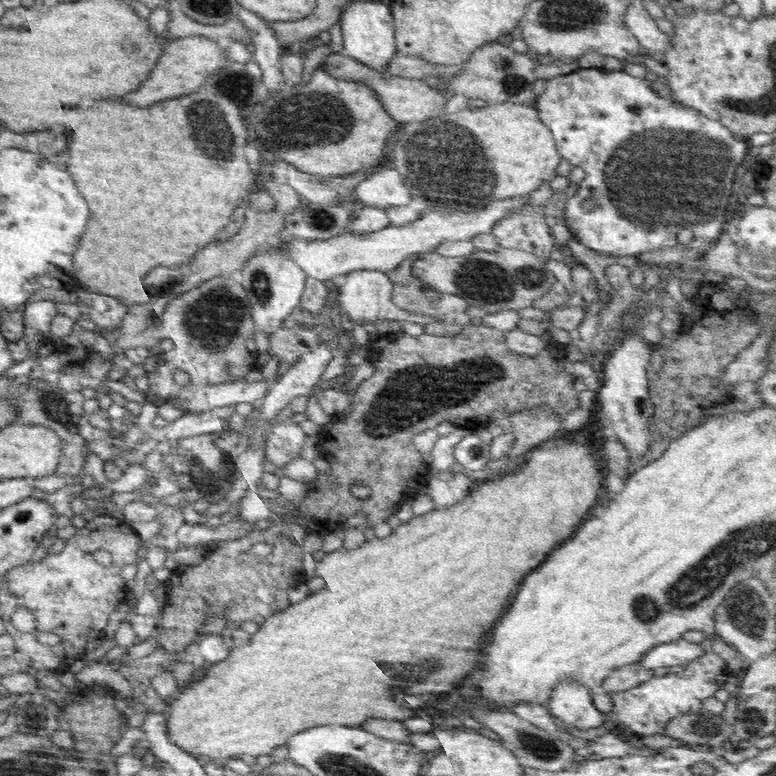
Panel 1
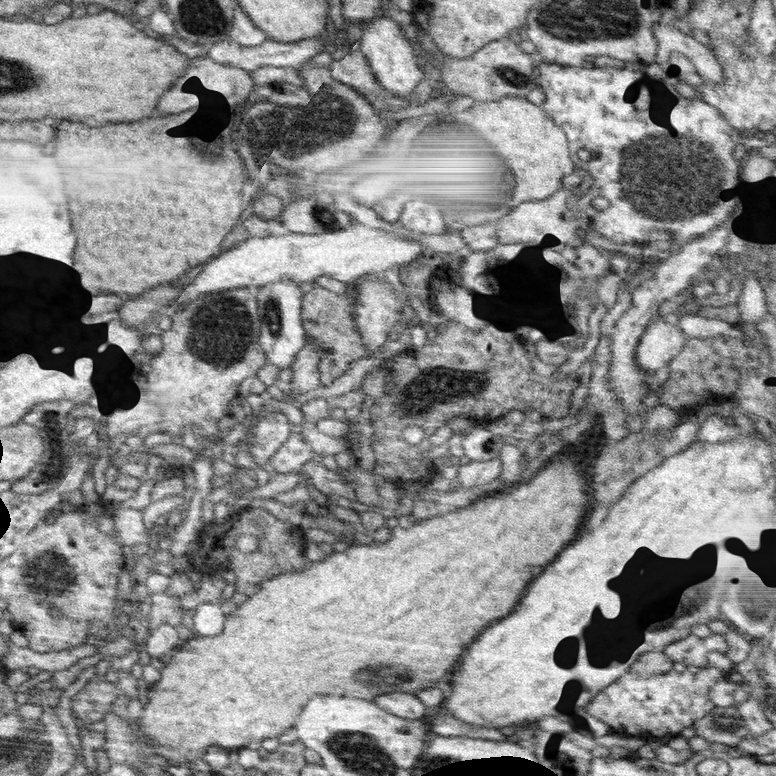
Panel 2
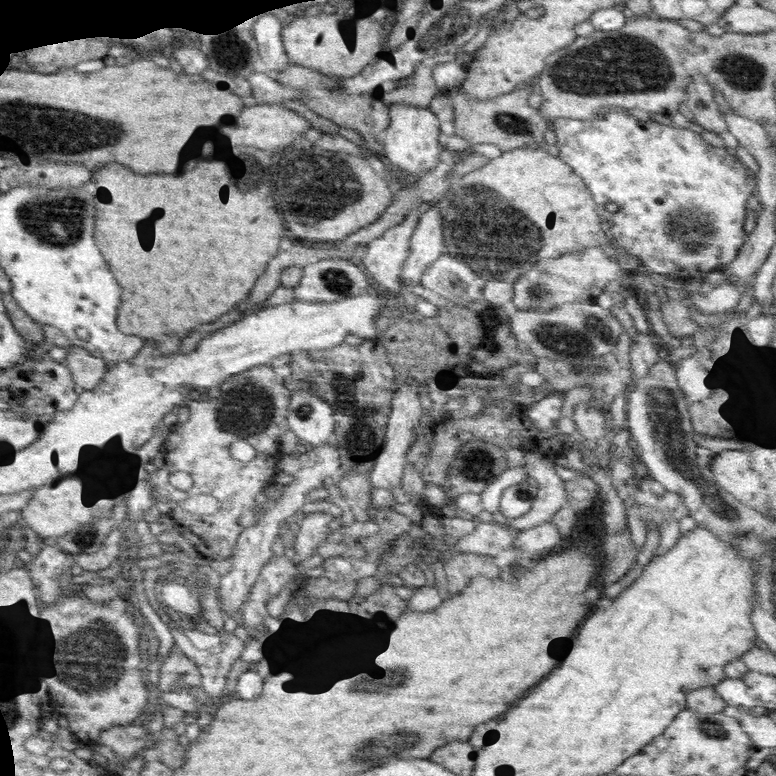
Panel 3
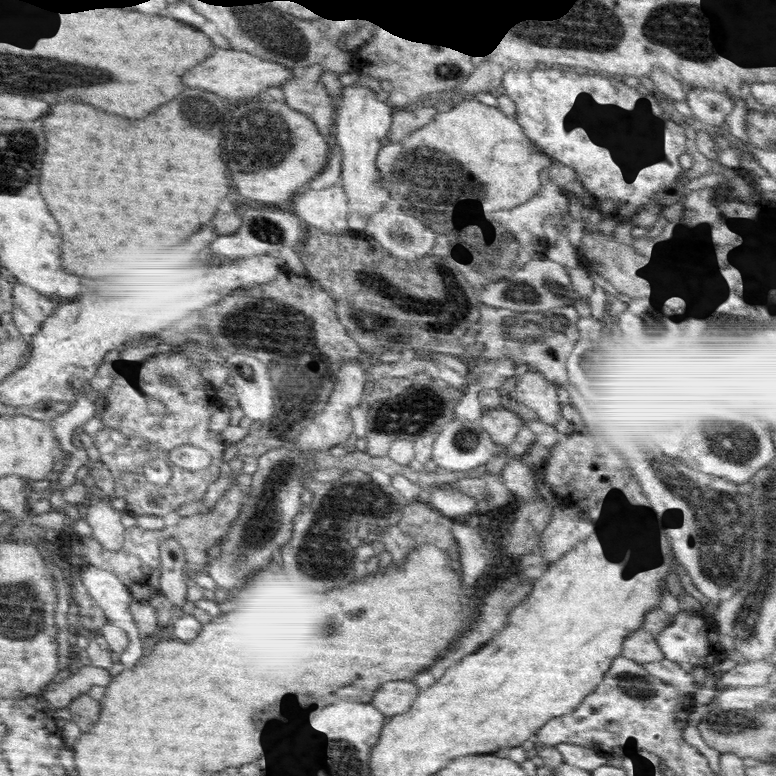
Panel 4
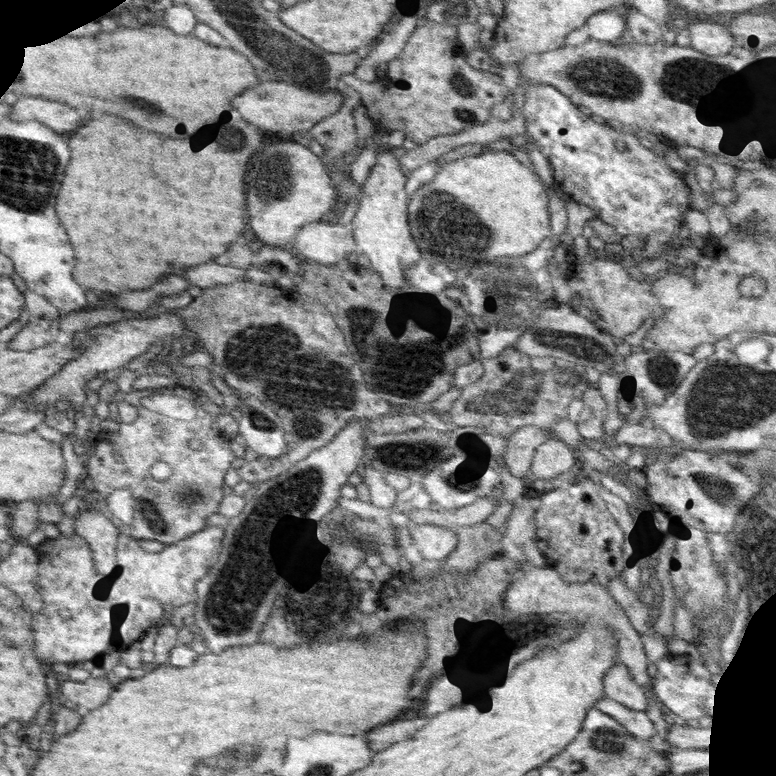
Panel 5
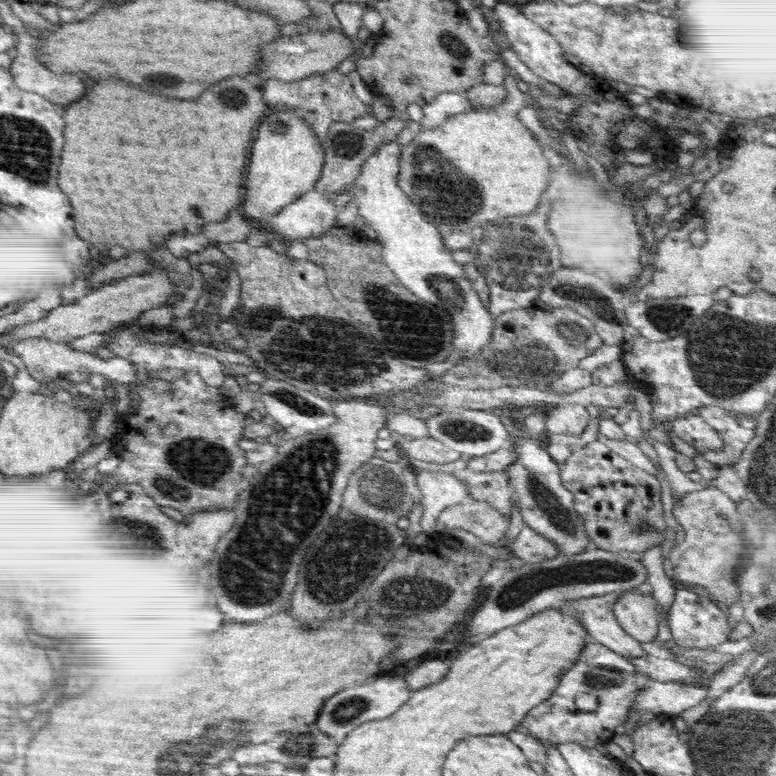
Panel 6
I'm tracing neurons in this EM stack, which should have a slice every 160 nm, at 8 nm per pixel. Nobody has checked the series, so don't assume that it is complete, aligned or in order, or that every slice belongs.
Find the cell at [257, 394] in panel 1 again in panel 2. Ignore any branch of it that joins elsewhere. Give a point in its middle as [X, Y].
[130, 416]

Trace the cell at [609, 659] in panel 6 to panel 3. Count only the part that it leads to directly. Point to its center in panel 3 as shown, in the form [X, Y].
[709, 752]

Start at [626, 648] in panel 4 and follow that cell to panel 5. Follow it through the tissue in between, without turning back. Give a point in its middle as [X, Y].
[619, 687]

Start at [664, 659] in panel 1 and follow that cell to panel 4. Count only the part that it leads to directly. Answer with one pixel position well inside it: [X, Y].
[694, 639]

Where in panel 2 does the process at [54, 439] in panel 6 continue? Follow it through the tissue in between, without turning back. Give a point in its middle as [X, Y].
[11, 454]

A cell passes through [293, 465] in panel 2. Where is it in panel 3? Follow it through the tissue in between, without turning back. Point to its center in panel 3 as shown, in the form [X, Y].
[314, 528]

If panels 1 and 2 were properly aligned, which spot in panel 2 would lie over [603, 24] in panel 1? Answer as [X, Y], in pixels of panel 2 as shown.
[616, 24]

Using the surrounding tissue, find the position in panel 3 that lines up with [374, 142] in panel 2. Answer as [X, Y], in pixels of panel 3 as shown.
[398, 203]

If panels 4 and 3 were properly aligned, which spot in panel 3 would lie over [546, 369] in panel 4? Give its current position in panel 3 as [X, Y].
[603, 413]

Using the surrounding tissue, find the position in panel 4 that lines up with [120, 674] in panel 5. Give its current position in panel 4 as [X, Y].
[131, 649]

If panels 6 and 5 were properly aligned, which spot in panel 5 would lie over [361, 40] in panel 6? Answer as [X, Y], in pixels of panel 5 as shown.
[365, 85]

